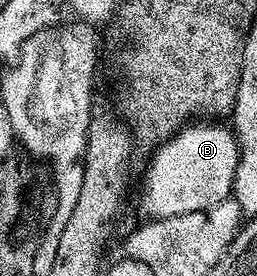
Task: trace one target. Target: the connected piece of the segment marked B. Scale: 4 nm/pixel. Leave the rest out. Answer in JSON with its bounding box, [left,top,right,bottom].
[141,120,239,219]

